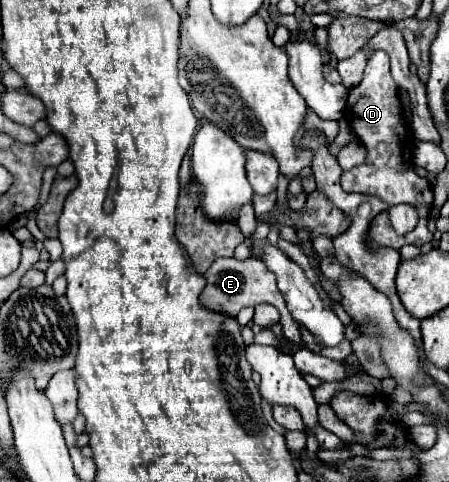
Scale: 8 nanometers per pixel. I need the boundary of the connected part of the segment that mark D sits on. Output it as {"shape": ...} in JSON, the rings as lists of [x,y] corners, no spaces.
{"shape":[[[375,52],[371,56],[371,62],[367,62],[365,66],[363,80],[349,90],[345,114],[345,120],[367,148],[367,158],[361,166],[343,172],[340,182],[343,190],[348,193],[377,196],[385,200],[389,206],[397,206],[403,202],[415,206],[419,212],[419,224],[411,232],[411,244],[423,246],[433,238],[433,234],[427,230],[427,218],[433,204],[433,190],[429,180],[417,176],[415,172],[411,158],[413,142],[409,142],[409,126],[403,120],[403,110],[397,92],[399,88],[391,78],[389,58],[383,58],[383,52]]]}

